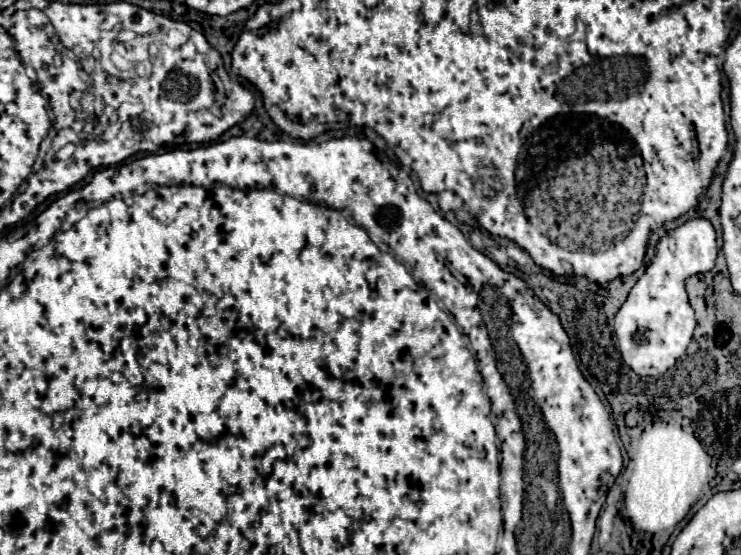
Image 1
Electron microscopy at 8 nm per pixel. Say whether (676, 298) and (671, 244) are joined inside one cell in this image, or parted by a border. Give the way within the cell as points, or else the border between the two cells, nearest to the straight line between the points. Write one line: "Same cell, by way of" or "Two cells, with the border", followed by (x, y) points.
Same cell, by way of (673, 278), (663, 251), (666, 241)

